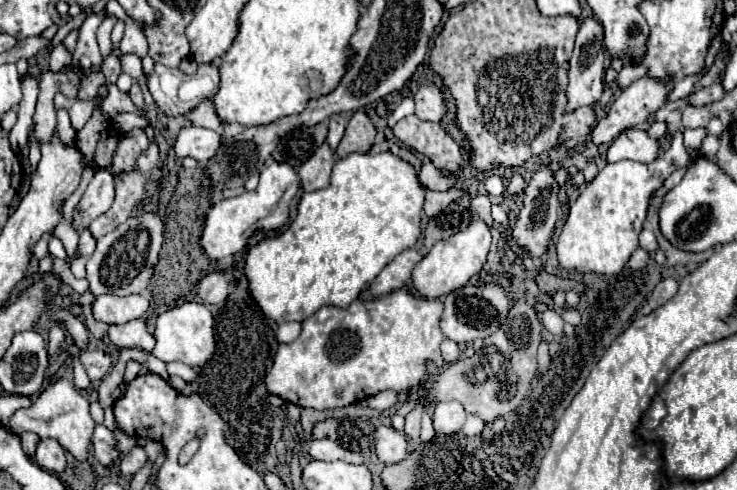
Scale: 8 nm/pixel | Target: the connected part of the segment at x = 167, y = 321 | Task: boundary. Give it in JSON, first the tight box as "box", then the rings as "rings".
{"box":[152,303,216,367],"rings":[[[182,303],[170,311],[158,315],[156,321],[156,347],[152,355],[162,359],[164,363],[182,361],[190,367],[204,367],[216,353],[216,339],[214,339],[214,317],[202,303]]]}

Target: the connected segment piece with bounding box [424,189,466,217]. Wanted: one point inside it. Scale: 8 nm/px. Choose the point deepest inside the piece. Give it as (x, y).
(435, 201)

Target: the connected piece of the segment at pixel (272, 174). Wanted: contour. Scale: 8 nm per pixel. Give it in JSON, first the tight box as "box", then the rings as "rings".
{"box":[200,163,300,259],"rings":[[[272,163],[260,173],[260,183],[254,191],[246,191],[238,197],[216,203],[206,215],[206,227],[200,239],[204,253],[210,259],[224,259],[236,255],[248,245],[248,239],[256,231],[278,231],[288,223],[290,201],[300,189],[300,179],[286,163]]]}

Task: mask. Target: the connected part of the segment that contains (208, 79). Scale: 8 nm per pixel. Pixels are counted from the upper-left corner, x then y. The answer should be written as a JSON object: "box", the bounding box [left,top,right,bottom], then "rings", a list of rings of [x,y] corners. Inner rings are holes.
{"box":[146,63,220,117],"rings":[[[156,63],[154,73],[146,79],[146,83],[154,97],[154,103],[166,117],[182,117],[182,115],[190,113],[192,109],[196,109],[202,101],[212,99],[218,93],[220,71],[218,71],[218,65],[208,63],[208,65],[200,65],[194,75],[186,75],[178,67],[164,67],[164,65]]]}

